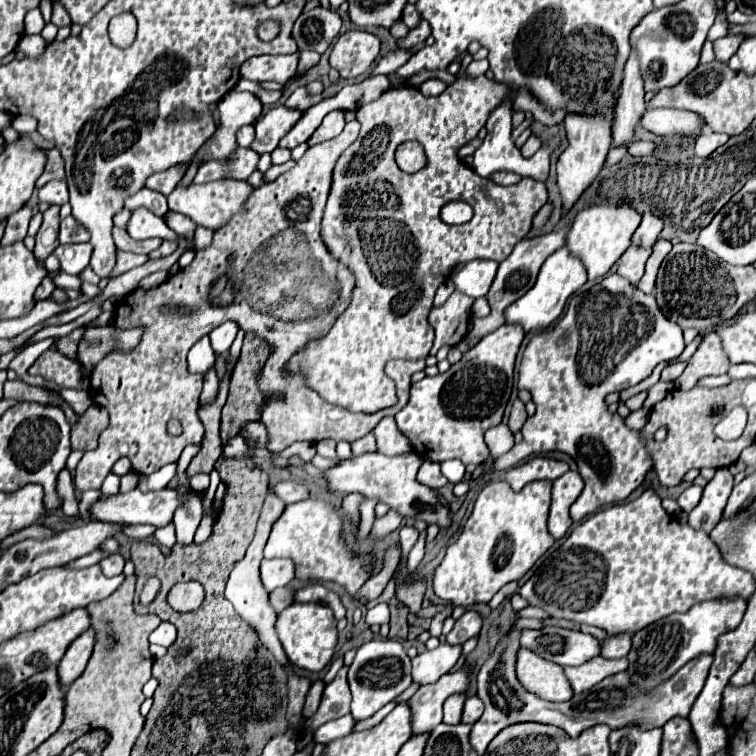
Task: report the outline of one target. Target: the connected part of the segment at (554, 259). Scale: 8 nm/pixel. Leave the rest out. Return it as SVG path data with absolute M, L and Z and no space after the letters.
M561 247L551 257L545 259L535 285L521 299L517 299L505 309L505 323L509 325L517 323L525 329L525 333L537 333L547 329L563 313L569 295L573 295L573 291L577 291L585 281L587 281L587 273L581 261L577 261L577 257L573 257L567 249Z

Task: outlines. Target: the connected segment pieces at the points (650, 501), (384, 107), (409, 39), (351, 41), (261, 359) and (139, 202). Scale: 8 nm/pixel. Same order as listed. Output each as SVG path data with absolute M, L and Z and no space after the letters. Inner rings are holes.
M647 489L635 501L601 509L589 515L583 523L575 525L569 539L559 547L559 551L553 553L553 563L547 559L541 567L537 567L531 579L521 585L519 595L527 599L529 605L541 607L555 619L595 625L605 629L607 635L617 635L625 631L635 633L671 613L687 613L701 601L743 597L747 602L753 589L755 579L751 573L725 563L717 545L709 541L707 533L701 533L689 525L681 525L663 509L657 493Z
M459 75L457 81L437 97L425 97L415 87L397 87L359 107L357 121L361 123L361 135L335 165L333 185L321 223L321 239L325 247L333 259L347 265L355 275L351 303L325 335L311 339L287 361L285 367L289 375L303 375L305 383L325 401L341 405L353 413L375 413L377 409L395 405L395 383L385 375L385 363L391 359L417 361L429 355L433 327L427 317L433 309L433 297L439 285L443 285L451 277L453 269L463 261L503 261L529 233L533 213L537 213L537 209L547 201L545 185L535 179L521 179L517 185L503 187L491 179L479 177L457 157L457 151L473 139L473 129L485 125L489 109L501 103L505 93L505 85L485 79L485 75L475 79ZM407 139L419 141L427 155L427 165L411 175L401 171L395 163L395 149ZM449 201L469 203L473 207L471 221L461 225L447 225L441 221L441 207Z
M421 19L417 27L409 29L407 37L397 39L397 47L401 47L401 49L411 49L411 47L415 47L415 45L423 43L429 35L431 35L431 25L429 25L425 19Z
M351 29L339 35L331 49L329 63L341 73L341 77L357 77L371 67L379 51L381 41L377 35L363 29Z
M257 337L245 339L243 341L243 349L241 349L241 357L231 373L231 385L229 385L229 397L227 403L223 407L223 415L221 415L221 439L223 443L227 441L227 437L237 435L237 429L251 419L259 419L261 417L261 391L255 385L255 377L257 377L257 369L261 369L261 365L265 363L265 357L269 355L269 345L265 345L263 341L257 341Z
M143 187L141 191L137 191L133 197L129 197L127 201L125 201L125 207L129 209L129 211L135 211L135 209L139 209L139 207L145 207L145 209L149 209L149 211L153 211L155 215L159 215L159 217L163 217L165 213L167 213L167 197L163 195L163 193L159 193L159 191L153 191L153 189L147 189L147 187Z

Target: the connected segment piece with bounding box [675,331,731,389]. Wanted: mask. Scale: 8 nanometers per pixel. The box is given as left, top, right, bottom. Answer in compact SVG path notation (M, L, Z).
M711 331L699 343L697 351L687 361L687 367L685 367L683 375L675 381L675 385L679 389L693 389L699 377L723 375L723 373L727 373L729 365L731 363L729 363L729 359L725 357L725 353L721 349L721 341L719 341L717 333Z

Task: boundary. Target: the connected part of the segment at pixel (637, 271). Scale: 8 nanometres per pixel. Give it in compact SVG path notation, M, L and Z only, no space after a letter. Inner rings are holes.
M629 247L629 249L621 255L621 259L619 259L619 263L617 263L617 273L619 273L621 277L625 277L629 283L637 285L637 281L639 281L641 275L643 275L645 261L647 261L649 253L651 253L651 249Z

